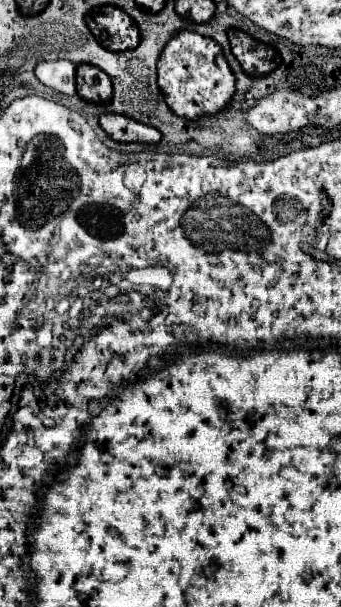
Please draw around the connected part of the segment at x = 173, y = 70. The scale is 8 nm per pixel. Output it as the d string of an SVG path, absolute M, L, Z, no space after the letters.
M178 30L164 46L158 60L158 86L166 104L178 116L196 120L220 112L236 90L234 74L216 40L188 30Z

